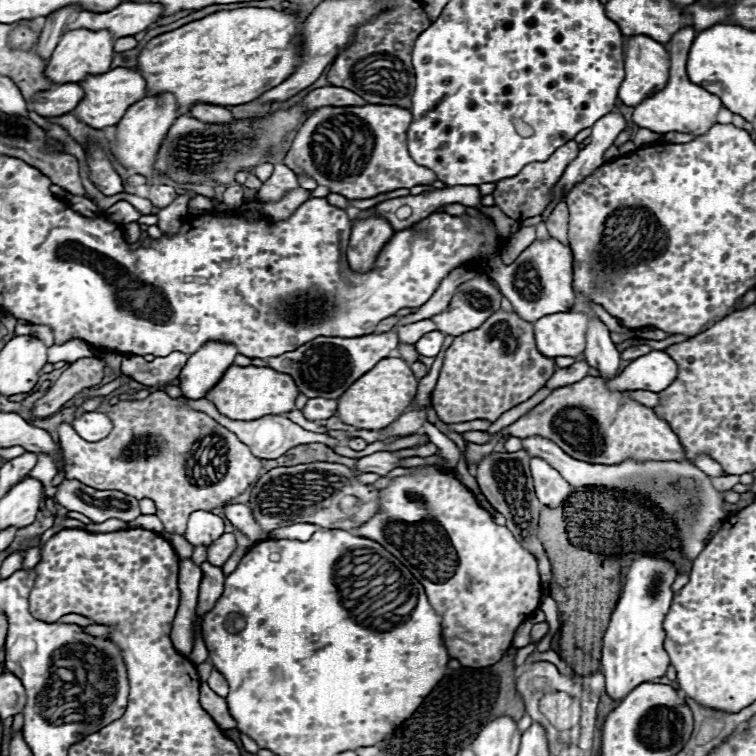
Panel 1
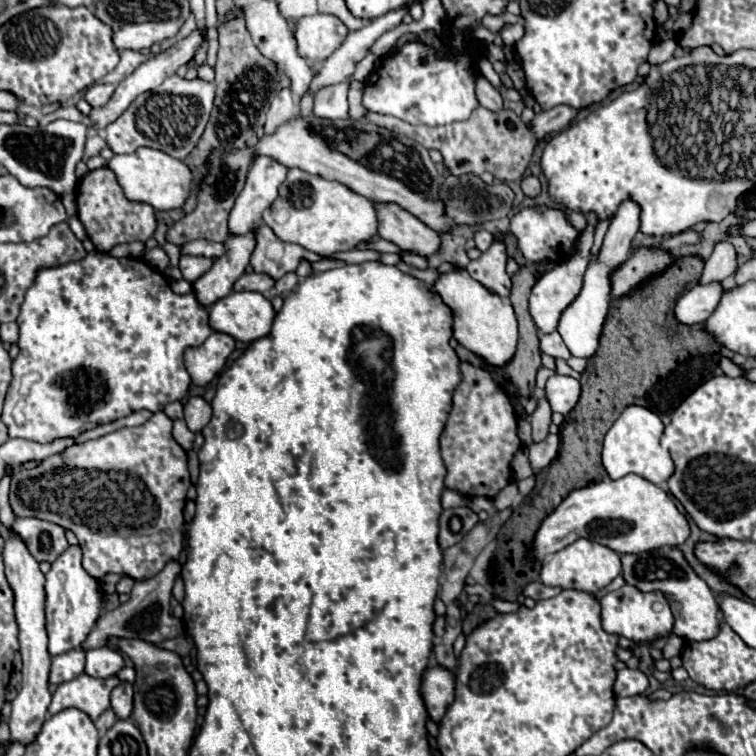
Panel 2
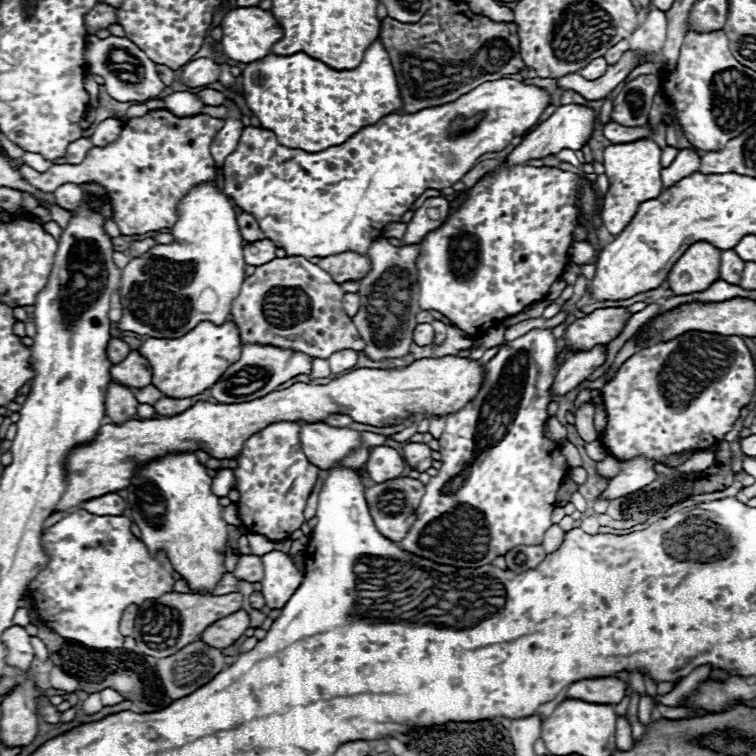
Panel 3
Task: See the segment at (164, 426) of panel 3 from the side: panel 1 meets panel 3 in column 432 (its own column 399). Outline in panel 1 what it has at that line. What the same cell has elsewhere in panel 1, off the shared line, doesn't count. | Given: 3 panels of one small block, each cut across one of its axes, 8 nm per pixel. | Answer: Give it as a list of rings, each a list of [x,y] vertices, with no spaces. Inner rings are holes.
[[[384,358],[338,398],[338,418],[362,430],[382,430],[406,412],[416,396],[416,386],[418,378],[412,374],[408,362],[402,358]]]

